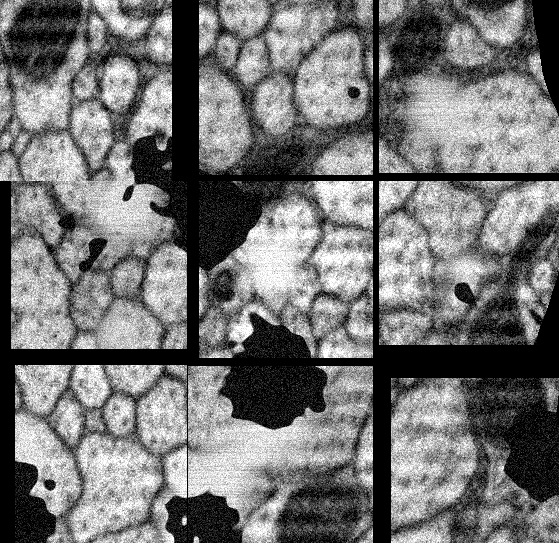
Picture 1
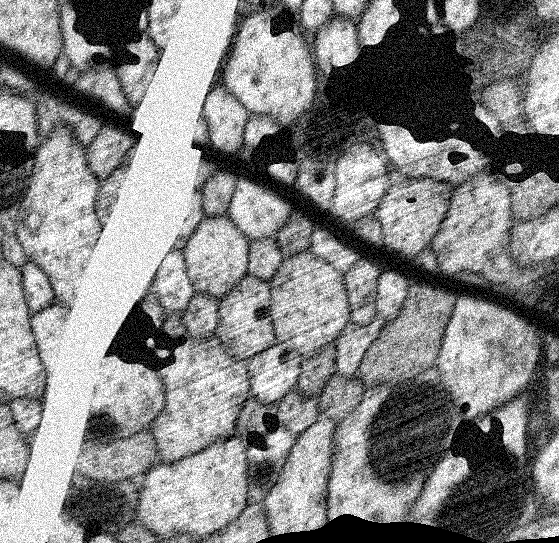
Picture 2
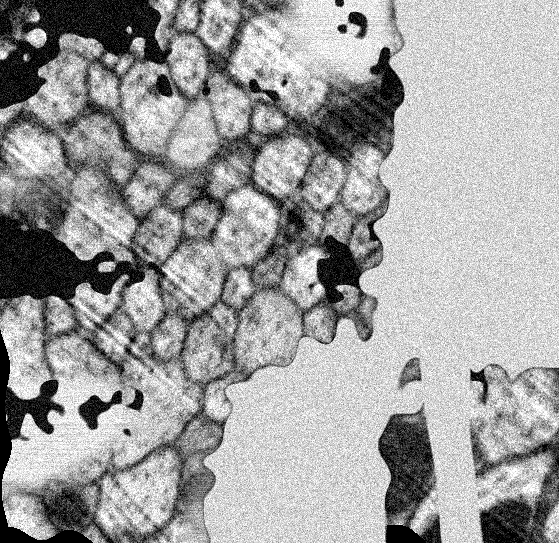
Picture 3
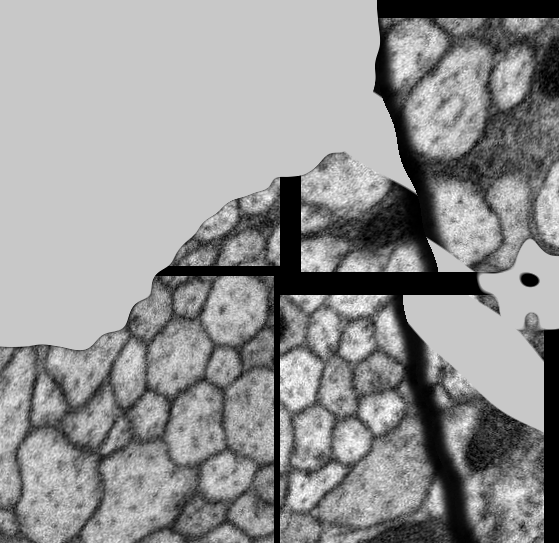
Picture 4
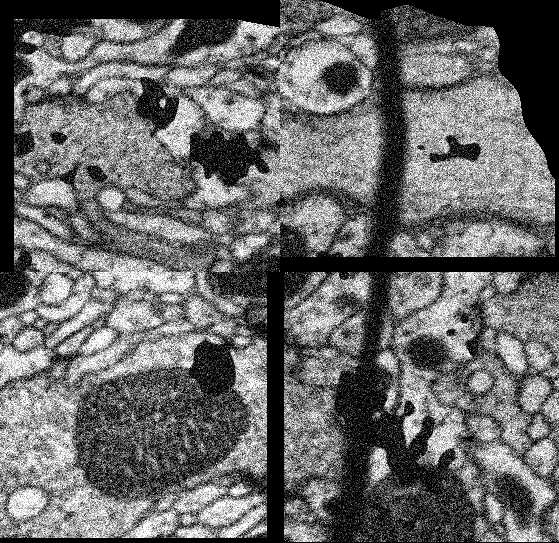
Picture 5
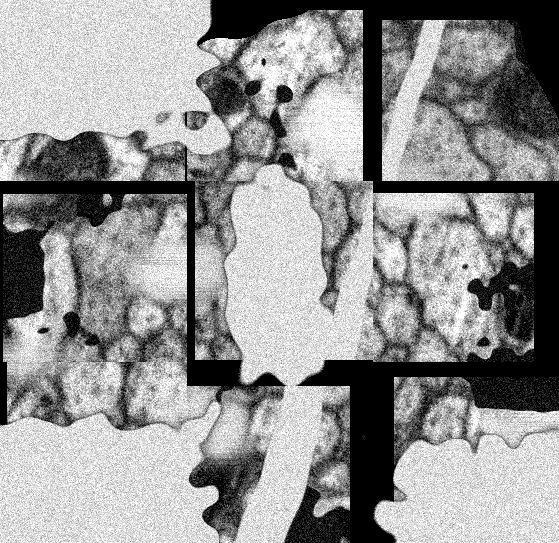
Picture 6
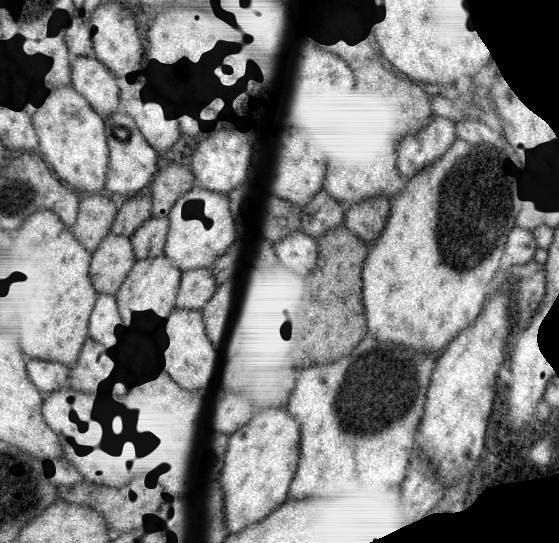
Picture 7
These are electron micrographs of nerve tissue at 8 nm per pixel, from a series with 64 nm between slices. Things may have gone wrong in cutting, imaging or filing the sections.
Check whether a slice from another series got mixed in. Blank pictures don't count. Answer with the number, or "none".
5

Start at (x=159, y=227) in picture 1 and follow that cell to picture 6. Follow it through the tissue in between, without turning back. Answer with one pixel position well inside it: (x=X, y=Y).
(x=401, y=407)

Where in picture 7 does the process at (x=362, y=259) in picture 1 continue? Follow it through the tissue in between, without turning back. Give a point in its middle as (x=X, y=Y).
(x=288, y=161)

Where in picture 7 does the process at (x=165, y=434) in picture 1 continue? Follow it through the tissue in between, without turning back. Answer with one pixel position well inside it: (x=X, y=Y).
(x=185, y=356)

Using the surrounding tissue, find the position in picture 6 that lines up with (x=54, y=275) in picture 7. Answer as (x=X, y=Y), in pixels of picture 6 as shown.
(x=458, y=306)

